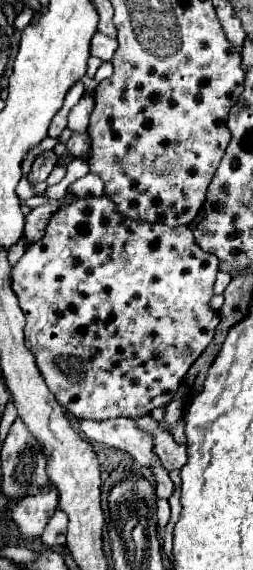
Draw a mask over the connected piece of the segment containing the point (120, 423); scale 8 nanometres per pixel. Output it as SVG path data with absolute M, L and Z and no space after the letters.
M134 419L80 421L80 429L90 441L126 451L136 459L138 465L152 469L152 475L156 477L156 495L170 499L174 483L168 477L168 471L162 467L158 455L152 453L150 439L140 433L140 429L134 429Z

